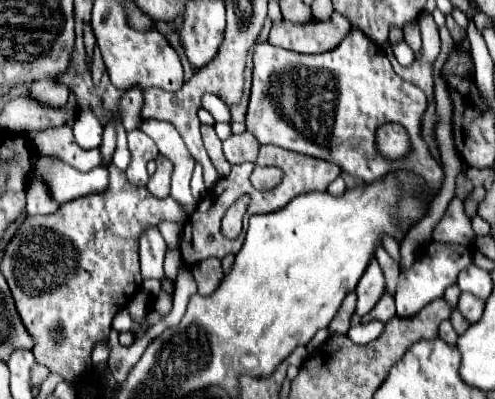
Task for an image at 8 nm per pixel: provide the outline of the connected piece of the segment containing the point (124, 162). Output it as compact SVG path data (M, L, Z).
M118 113L113 115L112 119L119 119L117 121L116 129L117 129L117 141L116 141L116 149L113 154L112 163L121 171L126 171L131 155L128 149L127 144L127 133L123 127L122 121Z

